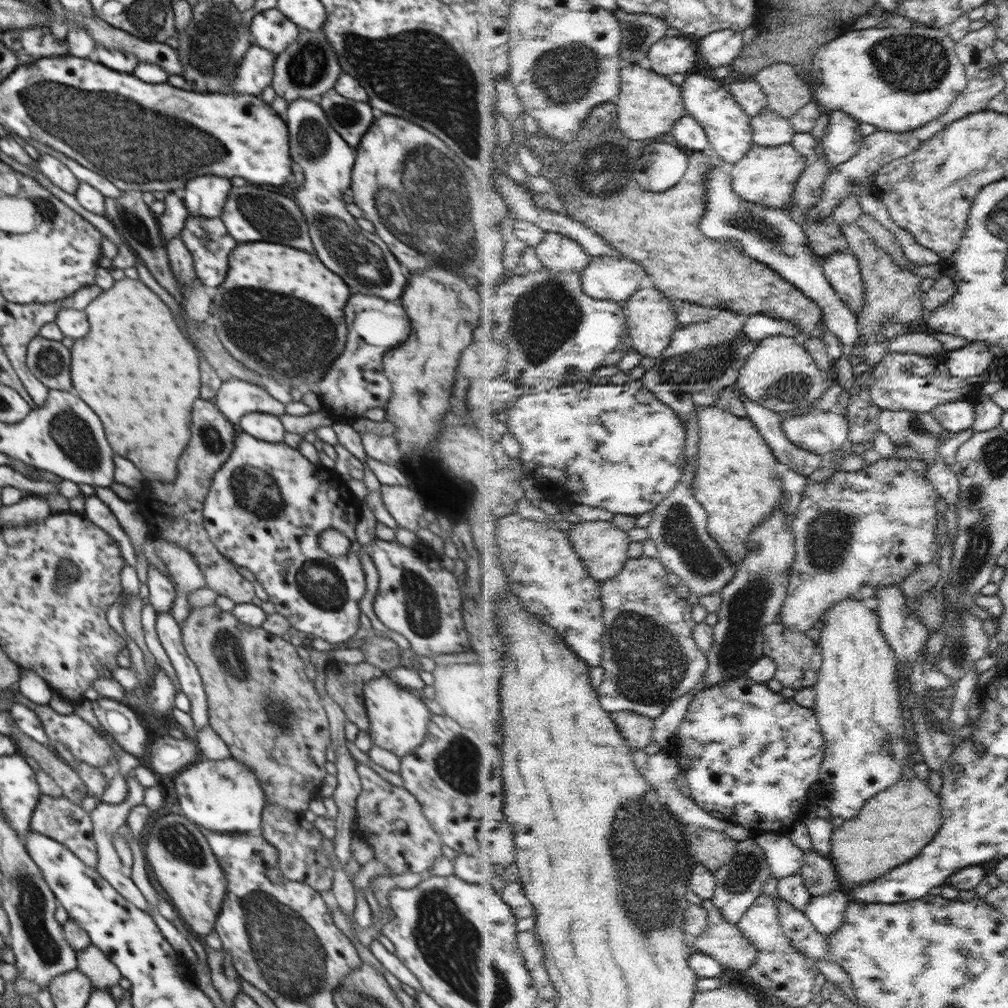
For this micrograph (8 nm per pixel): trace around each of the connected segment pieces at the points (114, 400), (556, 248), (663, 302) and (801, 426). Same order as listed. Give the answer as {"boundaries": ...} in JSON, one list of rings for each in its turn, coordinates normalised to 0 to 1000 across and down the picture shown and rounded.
{"boundaries":[[[[124,275],[120,278],[113,278],[112,284],[106,288],[102,288],[97,295],[85,304],[83,309],[88,317],[89,331],[83,333],[83,335],[79,335],[79,337],[74,337],[70,346],[71,369],[69,369],[69,375],[71,375],[71,383],[73,383],[75,391],[99,413],[99,417],[103,421],[103,427],[105,427],[105,435],[107,435],[107,438],[109,438],[109,442],[111,442],[111,446],[115,450],[119,450],[119,452],[127,454],[129,458],[133,458],[133,462],[147,476],[159,476],[159,478],[163,479],[175,476],[175,470],[177,470],[177,464],[175,464],[177,452],[181,450],[181,446],[188,438],[188,409],[190,409],[190,401],[192,401],[192,397],[198,395],[198,359],[196,359],[196,351],[194,351],[192,343],[177,327],[169,306],[139,277]]],[[[556,230],[543,231],[542,238],[532,245],[532,250],[541,265],[554,271],[577,271],[585,264],[588,255],[575,239]]],[[[653,285],[635,287],[621,300],[623,311],[623,324],[627,330],[631,346],[639,354],[652,357],[657,355],[668,338],[673,324],[673,309],[671,300],[667,300],[663,294]]],[[[810,405],[801,411],[782,412],[778,428],[788,440],[821,452],[843,438],[844,417],[840,412]]]]}

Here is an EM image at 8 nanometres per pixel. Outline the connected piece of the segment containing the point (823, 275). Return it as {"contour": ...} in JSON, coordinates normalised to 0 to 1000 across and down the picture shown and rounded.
{"contour":[[[720,161],[708,164],[702,170],[702,194],[700,215],[696,217],[694,226],[700,234],[706,236],[732,238],[738,242],[742,252],[750,258],[770,267],[778,276],[786,279],[802,294],[806,295],[817,308],[818,317],[822,326],[836,340],[839,352],[847,352],[853,339],[852,313],[841,303],[827,283],[817,266],[817,255],[813,254],[804,241],[804,233],[796,221],[793,221],[784,210],[784,206],[766,207],[758,202],[740,199],[730,189],[725,165]]]}

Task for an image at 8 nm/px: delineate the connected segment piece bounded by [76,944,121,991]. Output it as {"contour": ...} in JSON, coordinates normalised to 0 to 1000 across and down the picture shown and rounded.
{"contour":[[[90,937],[81,944],[75,945],[75,950],[76,961],[87,967],[91,980],[109,983],[113,976],[117,976],[120,964],[117,964],[117,960],[95,938]]]}

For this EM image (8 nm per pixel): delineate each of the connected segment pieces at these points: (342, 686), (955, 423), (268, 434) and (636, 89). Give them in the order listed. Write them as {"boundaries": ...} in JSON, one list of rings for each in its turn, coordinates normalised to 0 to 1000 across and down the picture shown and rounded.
{"boundaries":[[[[359,656],[355,659],[343,657],[326,657],[323,686],[337,698],[344,714],[353,718],[356,724],[367,726],[367,717],[360,690],[363,677],[381,670],[381,666],[370,659]]],[[[943,398],[924,407],[927,416],[941,429],[954,429],[966,420],[966,405],[960,398]]],[[[249,409],[238,415],[236,426],[262,438],[278,439],[282,437],[283,425],[272,411]]],[[[636,63],[620,63],[618,67],[618,93],[613,101],[615,110],[614,127],[623,131],[629,139],[641,139],[666,133],[675,118],[683,112],[678,85],[669,83],[663,75],[650,71]]]]}

